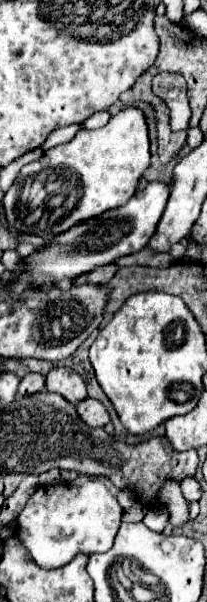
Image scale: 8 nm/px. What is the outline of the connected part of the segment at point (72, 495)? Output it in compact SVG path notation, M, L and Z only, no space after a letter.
M88 481L80 487L72 483L38 487L16 519L16 535L22 539L32 561L36 561L40 567L56 569L72 561L78 553L92 555L108 551L120 529L122 513L124 511L116 497L112 497L100 481Z

